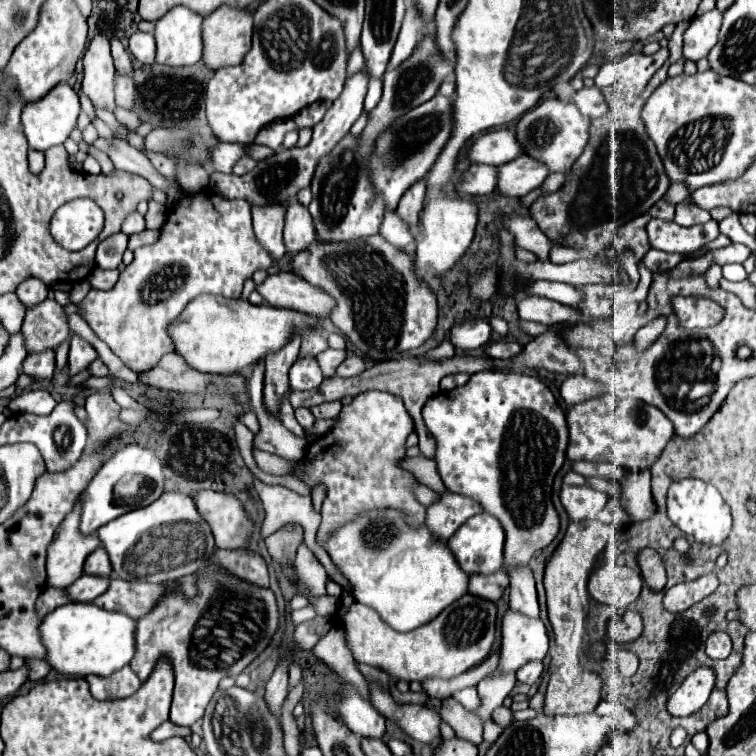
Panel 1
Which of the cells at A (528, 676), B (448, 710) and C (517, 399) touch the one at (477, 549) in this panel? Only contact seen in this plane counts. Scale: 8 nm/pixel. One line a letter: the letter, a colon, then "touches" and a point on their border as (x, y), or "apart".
A: apart
B: apart
C: touches (503, 531)

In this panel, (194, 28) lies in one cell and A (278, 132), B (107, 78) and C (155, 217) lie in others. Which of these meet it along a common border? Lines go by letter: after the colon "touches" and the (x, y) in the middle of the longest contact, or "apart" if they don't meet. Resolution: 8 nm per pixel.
A: apart
B: apart
C: apart

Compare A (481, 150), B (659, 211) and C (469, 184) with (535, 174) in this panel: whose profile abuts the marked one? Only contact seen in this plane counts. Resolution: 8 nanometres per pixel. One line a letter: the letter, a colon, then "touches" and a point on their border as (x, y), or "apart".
A: touches (511, 160)
B: apart
C: touches (498, 179)

